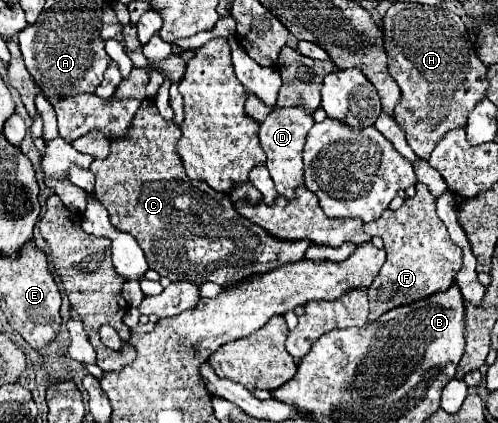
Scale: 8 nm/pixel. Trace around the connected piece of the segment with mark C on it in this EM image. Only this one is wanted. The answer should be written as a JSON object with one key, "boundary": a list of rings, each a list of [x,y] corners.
{"boundary":[[[144,99],[128,137],[114,139],[110,155],[90,165],[96,177],[96,199],[106,207],[114,227],[136,237],[150,269],[170,277],[170,281],[192,281],[194,285],[212,281],[230,287],[248,275],[302,261],[312,241],[282,241],[270,235],[264,227],[244,219],[232,207],[228,195],[216,193],[204,181],[194,181],[184,173],[176,153],[180,135],[180,127],[174,121],[164,121],[154,101]]]}

